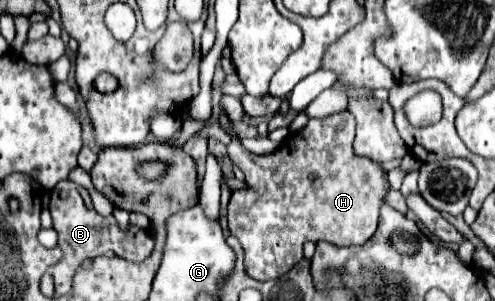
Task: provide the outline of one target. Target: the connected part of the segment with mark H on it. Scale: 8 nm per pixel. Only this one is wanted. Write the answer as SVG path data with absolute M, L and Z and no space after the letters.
M219 108L219 124L231 138L227 152L233 164L241 168L247 184L251 186L249 190L233 192L229 202L229 230L239 238L245 250L245 270L251 278L265 282L287 274L289 268L303 258L303 244L307 240L327 240L335 246L351 246L363 244L375 234L379 206L385 200L385 182L377 164L353 154L355 120L351 112L339 112L327 118L311 118L301 132L289 134L279 152L273 156L257 156L245 150L239 138L231 132L231 120L223 108Z

